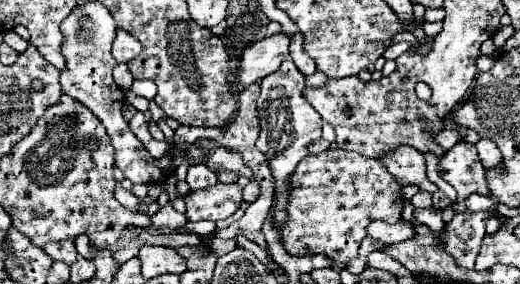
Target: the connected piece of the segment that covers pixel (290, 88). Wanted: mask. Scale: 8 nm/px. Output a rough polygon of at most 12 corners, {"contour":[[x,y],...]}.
{"contour":[[292,58],[260,84],[258,150],[284,226],[290,176],[322,136]]}

